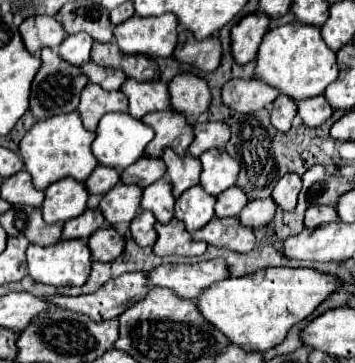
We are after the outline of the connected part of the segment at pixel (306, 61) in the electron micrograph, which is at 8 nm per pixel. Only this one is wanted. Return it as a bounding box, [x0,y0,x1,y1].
[255,23,339,103]

